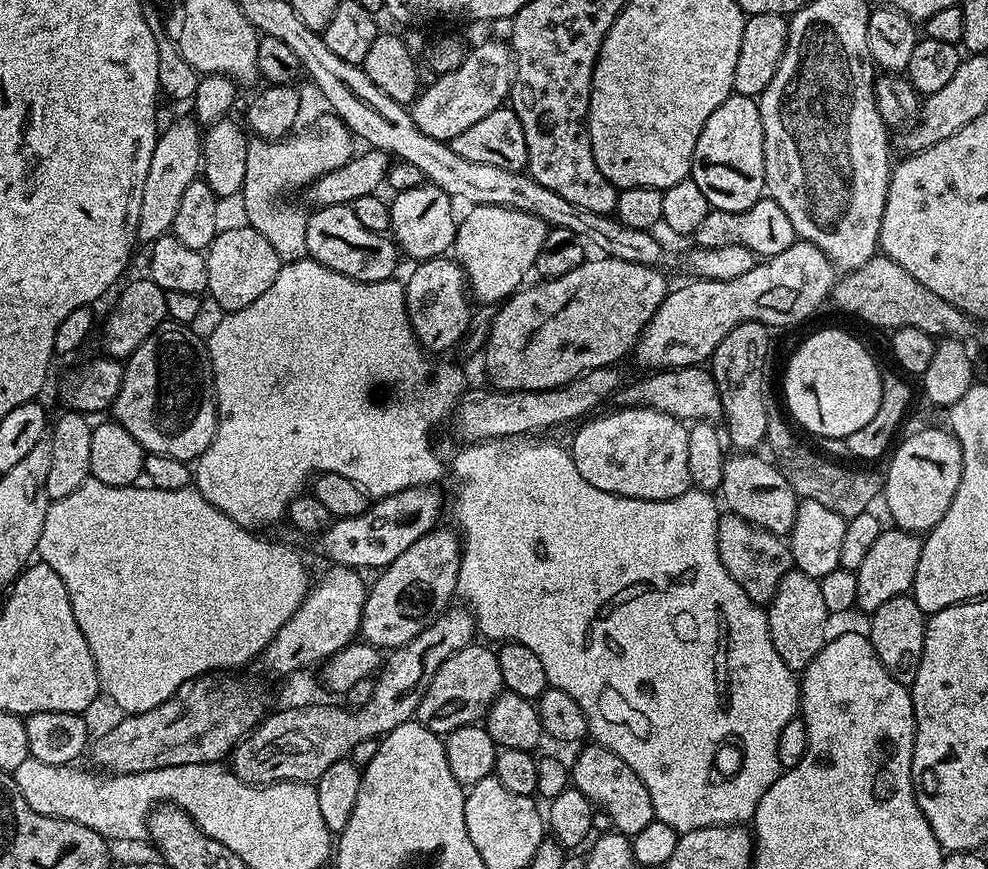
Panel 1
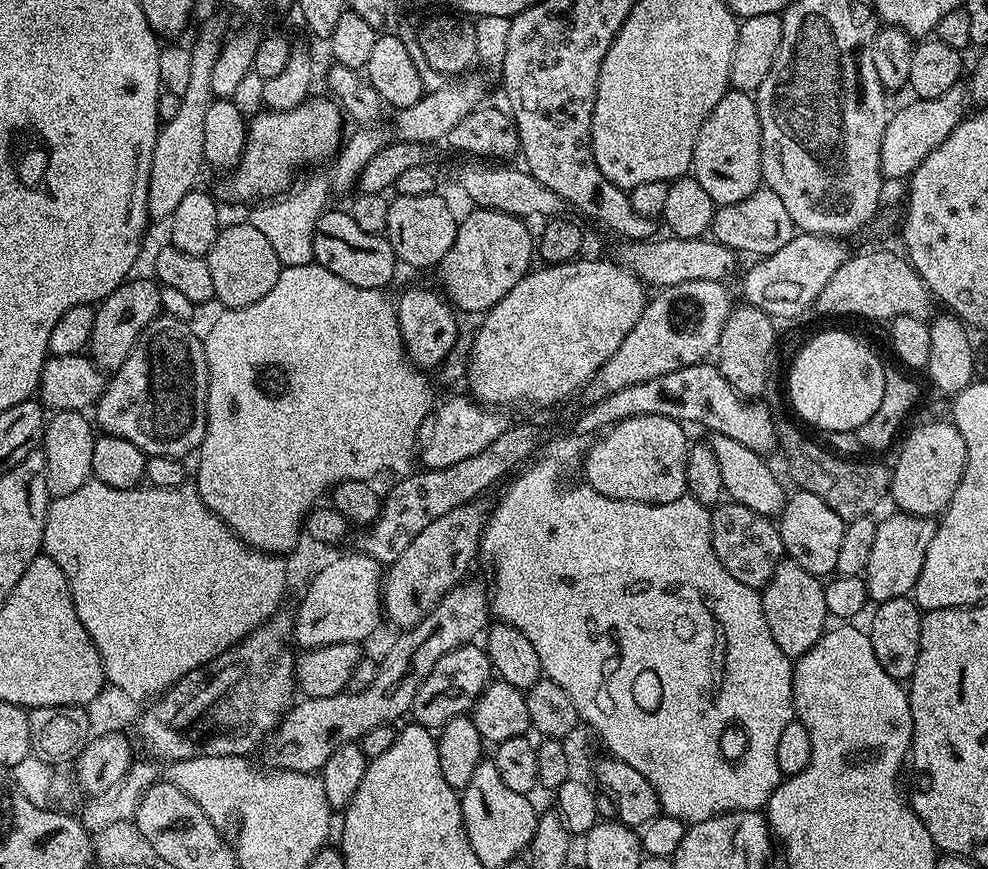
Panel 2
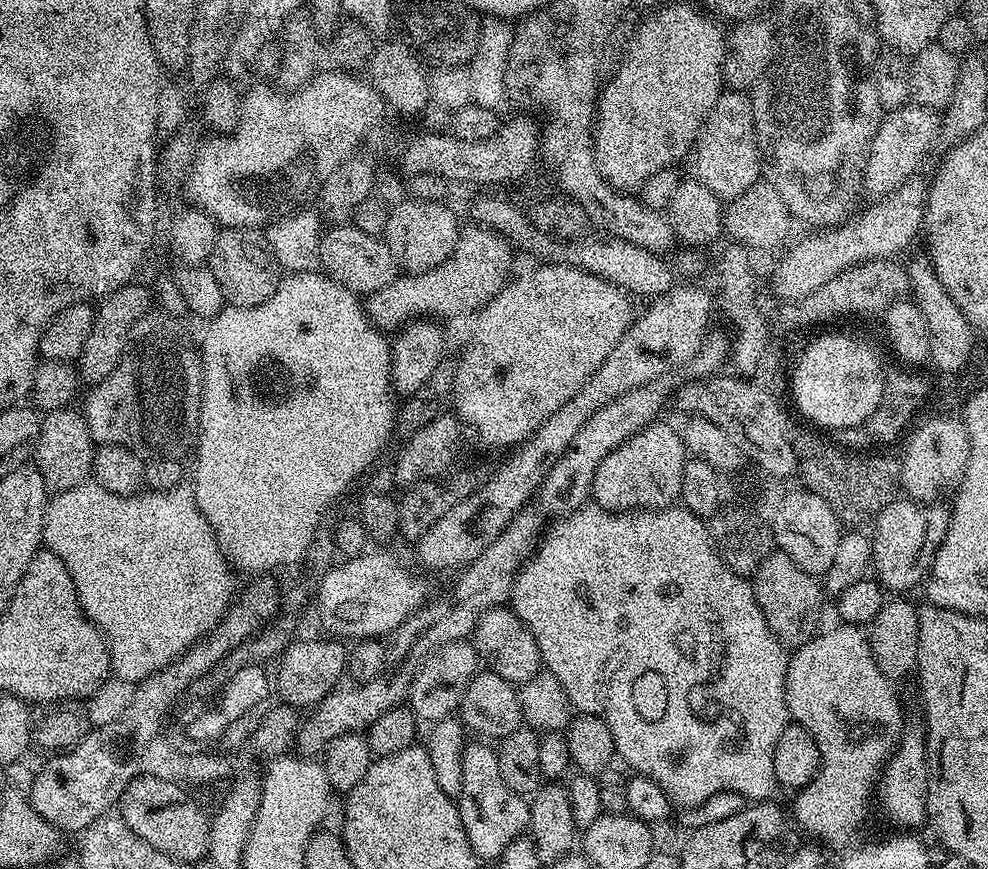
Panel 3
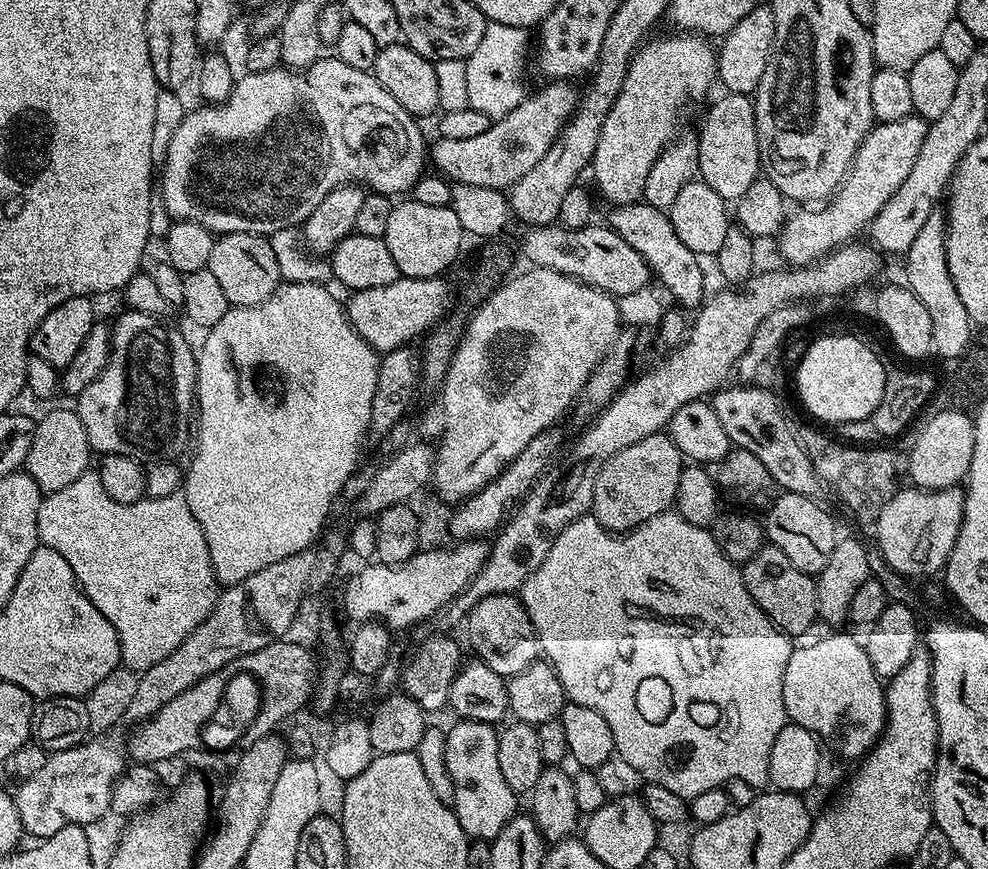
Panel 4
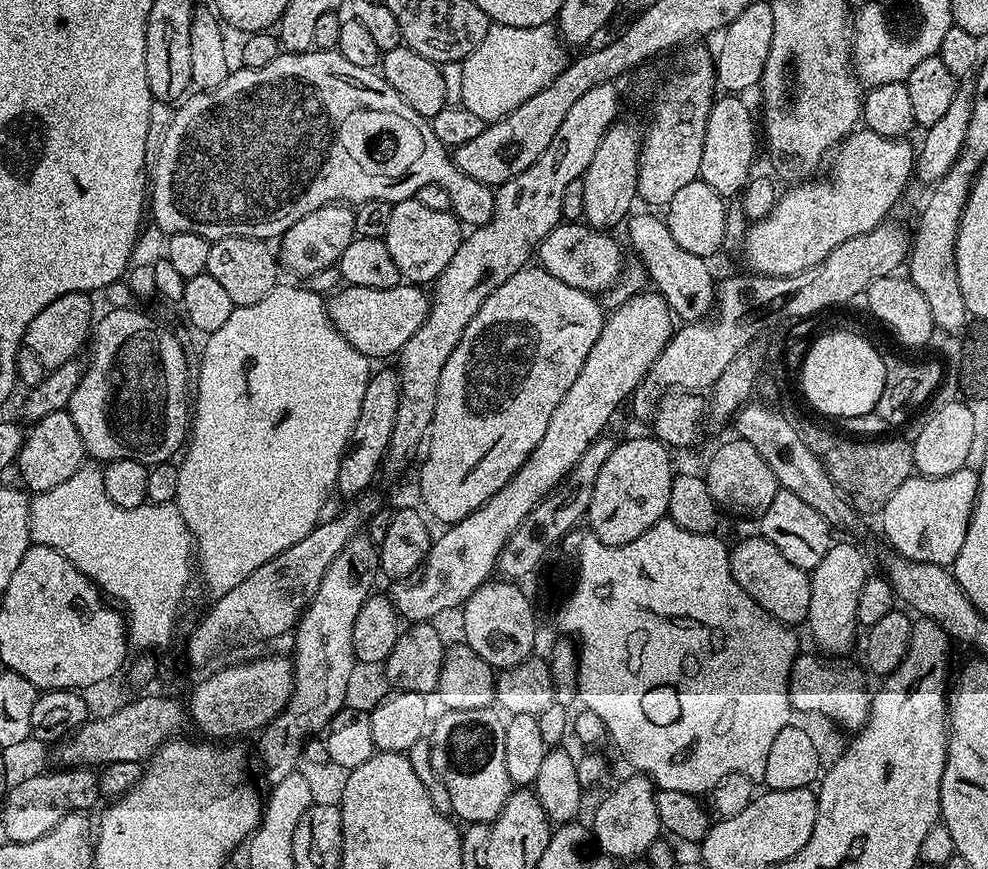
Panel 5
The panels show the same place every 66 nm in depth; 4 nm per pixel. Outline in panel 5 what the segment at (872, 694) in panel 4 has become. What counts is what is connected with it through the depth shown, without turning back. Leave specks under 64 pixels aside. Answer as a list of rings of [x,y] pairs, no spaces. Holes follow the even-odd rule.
[[[797,655],[792,664],[792,678],[788,682],[788,697],[797,713],[813,712],[816,716],[825,716],[840,728],[859,730],[868,721],[869,689],[860,685],[854,673],[844,668],[831,668],[812,656]]]

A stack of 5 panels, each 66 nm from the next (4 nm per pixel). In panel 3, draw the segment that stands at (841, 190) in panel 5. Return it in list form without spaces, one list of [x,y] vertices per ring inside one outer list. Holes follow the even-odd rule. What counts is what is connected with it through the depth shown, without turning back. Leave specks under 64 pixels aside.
[[[909,102],[889,111],[881,119],[864,163],[862,188],[865,193],[869,192],[869,197],[895,192],[898,186],[902,186],[902,182],[906,182],[906,178],[921,171],[920,163],[923,162],[924,155],[931,150],[932,143],[937,143],[940,135],[940,118],[939,111]]]

